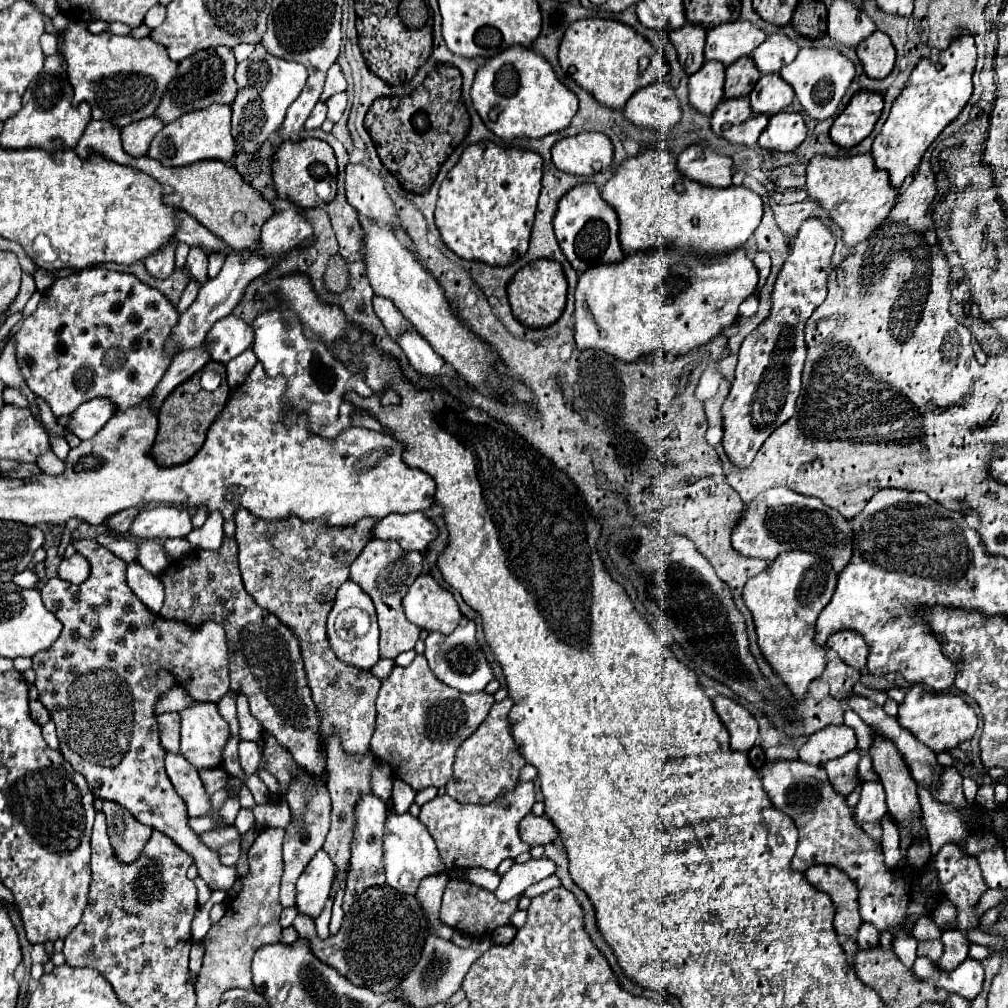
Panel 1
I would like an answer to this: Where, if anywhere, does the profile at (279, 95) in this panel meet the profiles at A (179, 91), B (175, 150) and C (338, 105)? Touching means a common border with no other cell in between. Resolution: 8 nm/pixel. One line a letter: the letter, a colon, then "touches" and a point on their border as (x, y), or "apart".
A: touches (236, 83)
B: touches (231, 128)
C: apart

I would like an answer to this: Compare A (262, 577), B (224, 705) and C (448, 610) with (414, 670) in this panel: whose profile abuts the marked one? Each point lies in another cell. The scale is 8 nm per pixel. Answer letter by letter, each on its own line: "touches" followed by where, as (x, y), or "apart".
A: touches (375, 717)
B: apart
C: apart

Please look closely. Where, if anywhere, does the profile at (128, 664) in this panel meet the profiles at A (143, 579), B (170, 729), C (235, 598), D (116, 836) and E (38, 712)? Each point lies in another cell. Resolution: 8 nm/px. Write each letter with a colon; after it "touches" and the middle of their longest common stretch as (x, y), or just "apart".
A: touches (136, 594)
B: touches (158, 733)
C: touches (199, 627)
D: touches (129, 812)
E: touches (45, 708)

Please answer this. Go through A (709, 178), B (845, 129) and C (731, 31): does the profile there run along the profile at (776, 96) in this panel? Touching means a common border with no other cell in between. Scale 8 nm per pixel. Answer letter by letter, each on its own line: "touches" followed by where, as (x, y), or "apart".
A: apart
B: apart
C: apart

